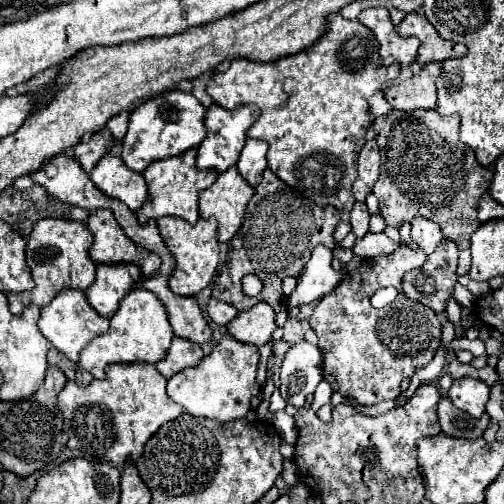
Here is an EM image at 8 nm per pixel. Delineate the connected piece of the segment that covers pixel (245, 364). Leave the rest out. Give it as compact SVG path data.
M226 334L210 356L204 356L194 368L186 368L168 380L168 396L180 404L186 412L198 418L212 418L218 422L232 422L244 418L250 412L250 398L258 394L260 386L256 382L258 368L258 348L252 344L242 344Z

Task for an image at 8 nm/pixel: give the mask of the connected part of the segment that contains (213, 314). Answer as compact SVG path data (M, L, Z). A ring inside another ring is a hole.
M210 298L210 302L208 302L208 316L210 316L212 322L216 322L216 324L228 324L236 314L238 314L238 310L234 306Z

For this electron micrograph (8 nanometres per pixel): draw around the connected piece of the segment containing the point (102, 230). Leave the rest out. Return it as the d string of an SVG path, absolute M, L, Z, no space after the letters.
M94 210L86 220L94 236L90 258L98 264L136 264L150 278L160 268L158 254L134 244L118 226L112 210Z

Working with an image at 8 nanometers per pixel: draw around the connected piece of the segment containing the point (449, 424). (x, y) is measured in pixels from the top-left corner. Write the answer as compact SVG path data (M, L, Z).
M450 398L440 400L438 418L440 418L440 426L444 434L454 436L454 438L468 438L468 440L482 438L492 420L488 414L484 414L480 420L472 418L470 414L464 414L456 406L452 406Z

